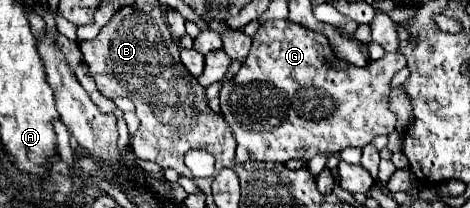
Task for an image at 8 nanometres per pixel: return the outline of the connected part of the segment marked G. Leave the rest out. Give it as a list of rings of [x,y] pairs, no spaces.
[[[273,19],[263,23],[253,37],[253,47],[247,61],[231,81],[223,83],[223,91],[219,95],[221,113],[237,139],[237,161],[309,161],[315,155],[329,157],[345,147],[365,147],[373,137],[393,133],[397,117],[389,111],[391,77],[403,67],[405,57],[401,53],[371,61],[367,67],[347,65],[333,55],[327,37],[321,33],[307,31],[303,25],[295,25],[289,19]]]

